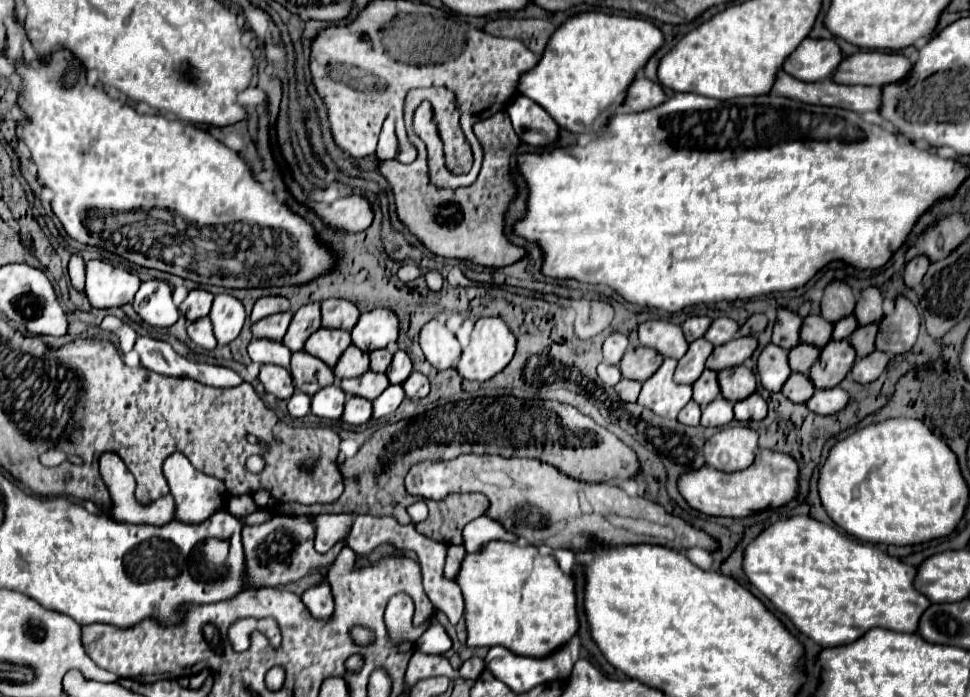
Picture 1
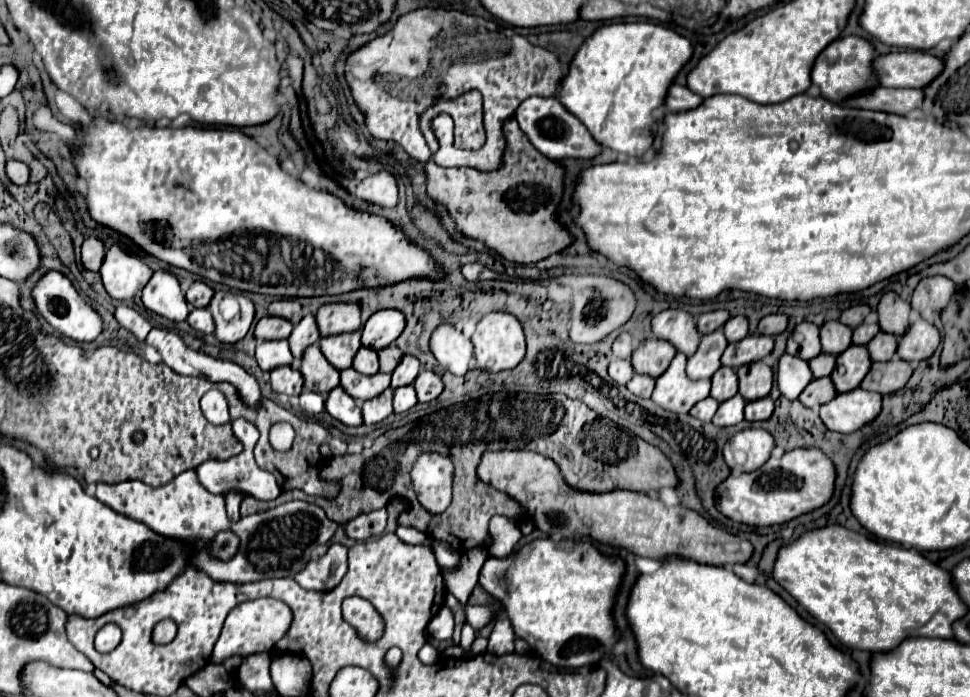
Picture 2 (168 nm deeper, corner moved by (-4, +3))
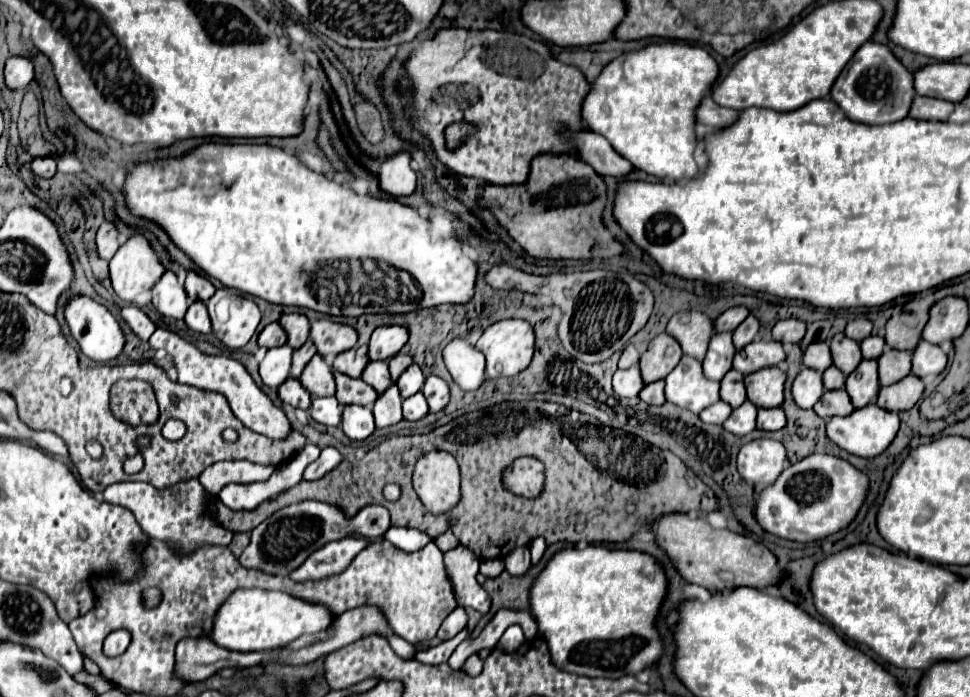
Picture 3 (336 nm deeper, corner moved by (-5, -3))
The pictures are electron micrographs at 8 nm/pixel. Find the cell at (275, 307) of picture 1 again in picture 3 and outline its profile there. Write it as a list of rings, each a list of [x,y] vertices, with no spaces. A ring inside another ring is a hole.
[[[282,314],[282,318],[278,320],[282,324],[282,328],[288,334],[288,346],[292,348],[300,348],[306,340],[308,340],[308,332],[310,332],[310,320],[304,314]]]

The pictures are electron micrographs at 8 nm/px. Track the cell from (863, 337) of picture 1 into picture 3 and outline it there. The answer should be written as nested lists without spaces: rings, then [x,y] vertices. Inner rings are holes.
[[[884,348],[884,354],[876,360],[878,362],[878,372],[880,372],[880,382],[884,386],[894,384],[902,380],[904,376],[910,374],[910,358],[912,352],[900,352],[892,348]]]

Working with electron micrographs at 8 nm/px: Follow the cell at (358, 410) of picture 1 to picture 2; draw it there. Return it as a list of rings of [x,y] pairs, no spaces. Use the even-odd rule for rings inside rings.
[[[387,388],[381,396],[363,402],[363,420],[365,424],[377,424],[393,414],[393,388]]]

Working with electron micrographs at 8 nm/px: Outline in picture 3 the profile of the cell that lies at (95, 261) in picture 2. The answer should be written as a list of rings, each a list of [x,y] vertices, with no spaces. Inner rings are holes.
[[[104,222],[96,234],[96,250],[102,260],[110,260],[118,250],[118,232],[112,222]]]

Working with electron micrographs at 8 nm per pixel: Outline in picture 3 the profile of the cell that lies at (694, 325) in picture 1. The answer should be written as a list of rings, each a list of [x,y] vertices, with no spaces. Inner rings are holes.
[[[736,306],[736,308],[730,308],[726,312],[722,312],[716,320],[714,320],[714,332],[732,332],[746,316],[748,316],[748,308],[744,306]]]

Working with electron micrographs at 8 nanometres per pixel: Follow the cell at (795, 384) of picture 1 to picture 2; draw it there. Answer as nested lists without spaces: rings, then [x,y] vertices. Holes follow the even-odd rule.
[[[819,378],[819,380],[813,380],[803,390],[803,394],[799,396],[799,402],[805,404],[807,408],[817,408],[821,404],[831,402],[835,396],[837,396],[837,390],[835,390],[833,380],[831,378]]]

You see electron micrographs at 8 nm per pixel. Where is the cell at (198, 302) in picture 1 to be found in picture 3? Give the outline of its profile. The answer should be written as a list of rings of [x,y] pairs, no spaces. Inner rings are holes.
[[[188,272],[188,276],[186,276],[186,292],[188,292],[188,298],[192,302],[196,302],[196,300],[206,302],[208,298],[212,298],[212,294],[216,292],[216,288],[212,286],[210,280],[202,278],[200,274]]]

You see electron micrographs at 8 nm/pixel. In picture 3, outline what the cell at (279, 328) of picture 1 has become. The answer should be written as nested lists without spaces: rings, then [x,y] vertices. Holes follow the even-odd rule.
[[[278,322],[268,324],[260,336],[258,336],[258,344],[264,348],[274,348],[274,346],[284,346],[286,344],[286,332]]]

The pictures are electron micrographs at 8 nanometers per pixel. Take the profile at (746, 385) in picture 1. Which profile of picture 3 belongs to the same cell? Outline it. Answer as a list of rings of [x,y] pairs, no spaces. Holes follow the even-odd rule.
[[[772,366],[752,372],[744,378],[748,400],[758,408],[776,408],[784,400],[784,380],[786,374]]]

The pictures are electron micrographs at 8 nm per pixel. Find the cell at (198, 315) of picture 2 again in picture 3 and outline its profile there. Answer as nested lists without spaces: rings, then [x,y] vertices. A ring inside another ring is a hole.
[[[192,302],[190,308],[188,308],[188,312],[186,312],[184,322],[194,332],[202,332],[202,334],[210,334],[212,332],[212,324],[210,324],[210,318],[208,318],[204,302]]]

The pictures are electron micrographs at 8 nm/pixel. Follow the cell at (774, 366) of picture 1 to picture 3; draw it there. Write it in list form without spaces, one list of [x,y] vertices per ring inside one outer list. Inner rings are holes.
[[[802,368],[792,382],[792,398],[800,408],[812,408],[824,394],[822,374]]]

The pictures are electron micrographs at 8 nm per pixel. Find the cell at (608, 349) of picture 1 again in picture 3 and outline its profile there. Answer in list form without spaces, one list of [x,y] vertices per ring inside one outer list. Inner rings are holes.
[[[628,344],[628,346],[624,348],[624,352],[620,354],[618,368],[630,368],[630,366],[634,366],[634,364],[638,364],[638,350],[636,350],[632,344]]]

